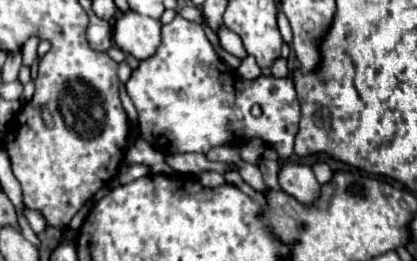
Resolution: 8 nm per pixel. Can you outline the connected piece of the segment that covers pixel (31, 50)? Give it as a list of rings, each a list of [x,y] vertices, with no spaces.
[[[31,37],[31,39],[25,41],[25,45],[23,45],[23,49],[21,49],[21,53],[23,53],[23,63],[25,63],[25,65],[31,65],[33,59],[37,57],[39,41],[41,41],[39,37]]]

